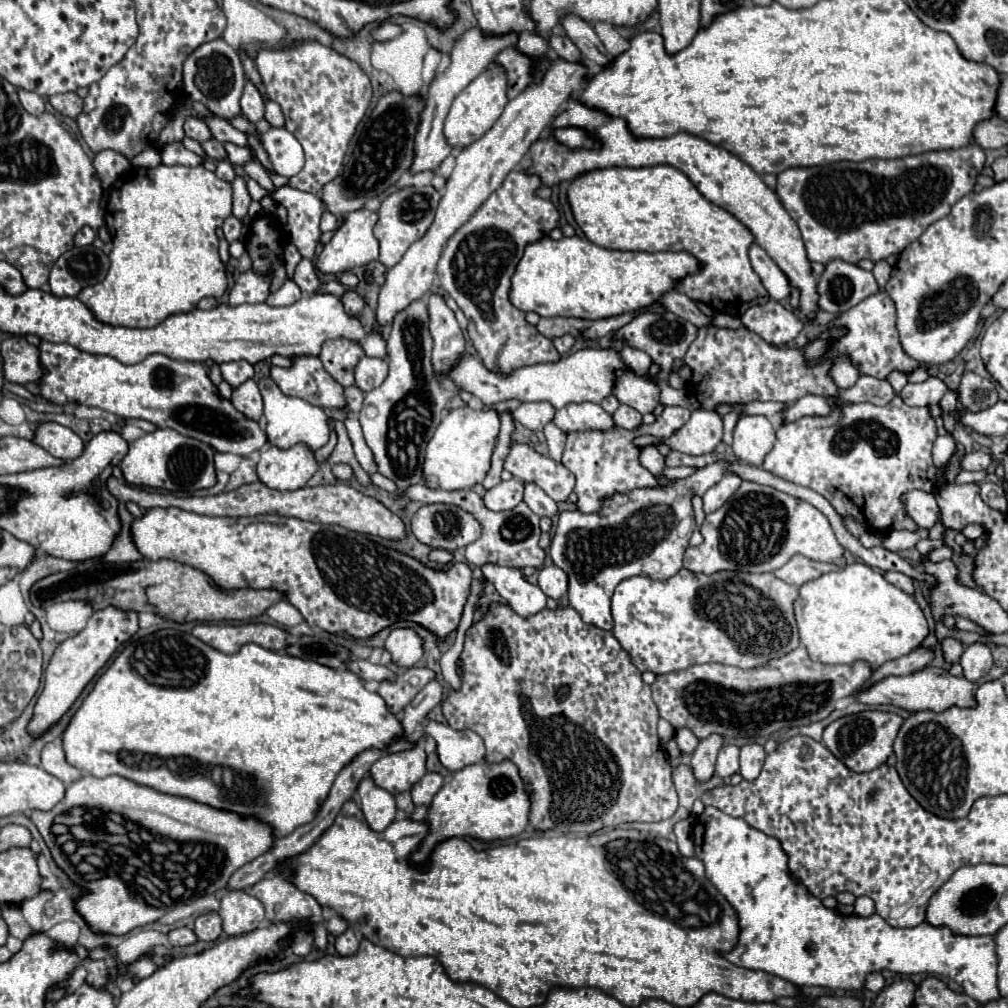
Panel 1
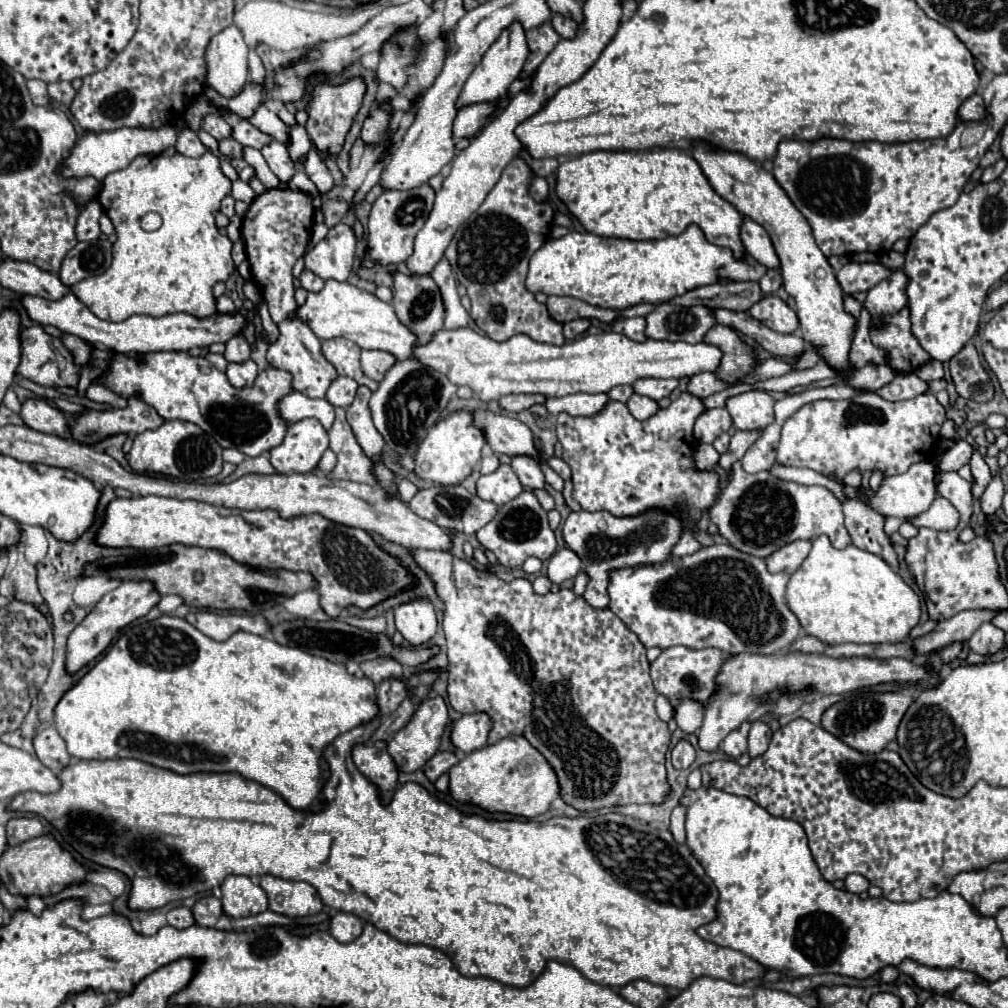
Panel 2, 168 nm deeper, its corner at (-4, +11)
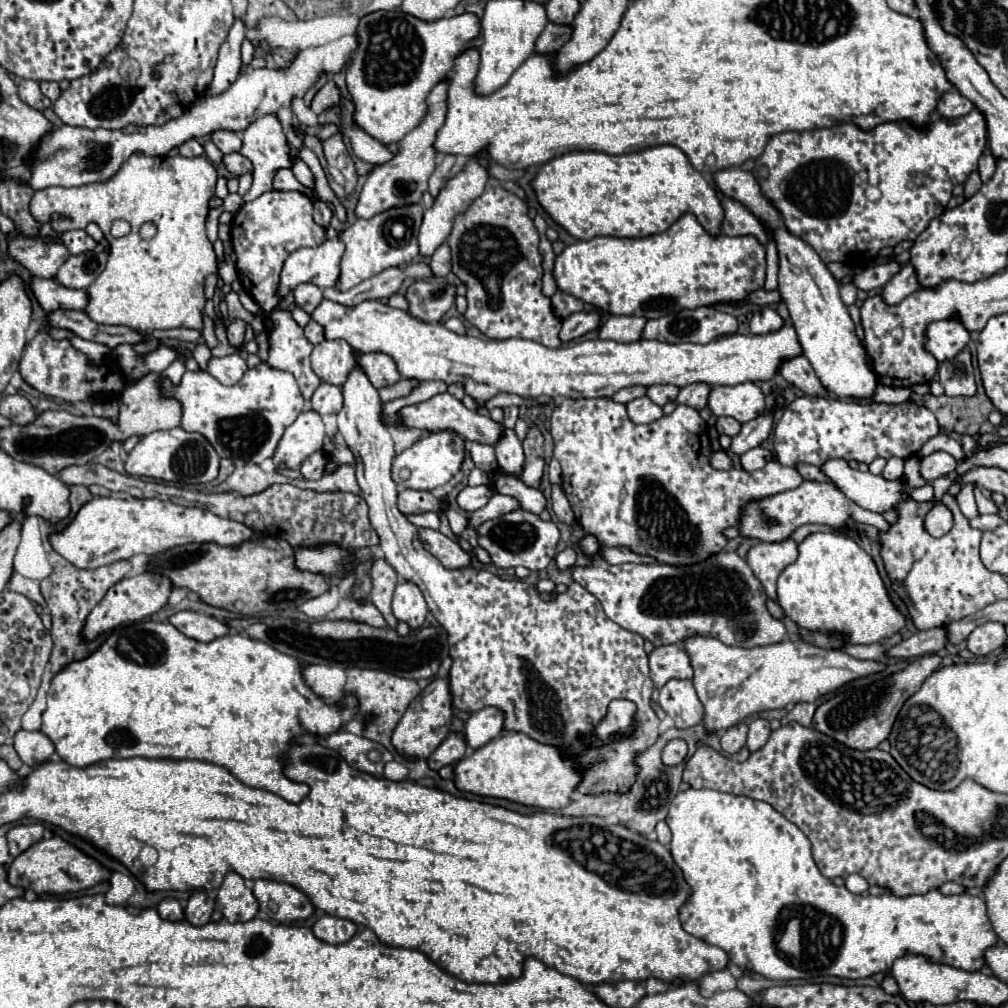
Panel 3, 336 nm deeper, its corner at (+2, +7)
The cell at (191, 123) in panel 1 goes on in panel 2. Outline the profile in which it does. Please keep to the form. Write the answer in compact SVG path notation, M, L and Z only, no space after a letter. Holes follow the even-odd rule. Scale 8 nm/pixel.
M207 114L203 118L203 130L209 132L217 140L231 136L231 124L223 116L217 116L217 114Z

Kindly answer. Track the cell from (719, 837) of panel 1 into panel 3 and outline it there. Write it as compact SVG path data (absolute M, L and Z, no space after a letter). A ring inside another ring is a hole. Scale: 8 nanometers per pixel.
M689 788L685 792L679 792L671 802L667 824L673 832L669 850L675 858L675 864L683 870L689 886L693 888L689 904L685 904L679 914L683 930L707 944L723 948L733 964L741 966L743 970L755 970L765 978L809 978L809 974L795 968L777 950L775 944L779 916L785 908L791 906L811 910L803 912L805 916L811 914L811 920L805 922L805 926L809 928L809 942L825 942L825 976L853 980L867 978L877 972L889 970L897 958L909 954L921 954L935 964L947 964L959 970L975 972L985 966L985 950L999 942L987 918L983 898L971 894L945 896L939 890L931 890L925 896L907 898L895 898L889 892L881 896L857 896L851 894L845 886L835 886L815 866L811 858L809 838L767 802L725 794L719 790Z

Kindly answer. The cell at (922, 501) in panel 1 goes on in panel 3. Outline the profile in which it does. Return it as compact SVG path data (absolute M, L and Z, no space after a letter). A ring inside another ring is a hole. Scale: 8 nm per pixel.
M915 456L907 458L903 476L901 476L899 480L885 480L883 476L875 476L875 474L871 474L871 472L865 472L865 474L863 474L863 472L859 472L859 470L849 468L849 464L847 464L845 460L841 460L841 458L837 458L837 460L827 460L821 470L835 482L835 486L837 486L851 502L855 502L857 506L861 506L861 508L865 508L865 510L877 512L877 514L883 514L883 512L887 512L887 510L895 510L901 502L905 502L905 500L911 498L905 490L917 488L917 486L923 486L923 484L925 484L925 480L923 480L923 476L921 476L921 472L919 472L919 458L915 458Z

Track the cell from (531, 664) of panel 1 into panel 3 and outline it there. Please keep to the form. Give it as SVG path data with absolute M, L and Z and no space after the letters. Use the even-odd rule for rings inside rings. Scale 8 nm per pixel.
M355 368L355 370L349 374L349 378L347 378L347 382L341 386L341 390L343 390L345 404L343 404L343 410L337 414L337 424L339 424L339 432L341 432L343 440L345 440L345 444L349 446L349 450L351 450L353 456L355 456L357 482L359 482L359 486L361 486L361 496L363 496L363 500L369 504L369 520L371 520L373 528L377 530L377 534L379 534L379 538L381 538L379 548L381 548L385 560L397 570L397 574L401 574L405 580L409 580L409 582L413 582L413 584L419 586L419 590L423 592L423 596L425 596L425 600L427 600L427 606L429 606L431 614L437 618L437 622L439 622L439 624L445 628L445 632L447 632L449 656L451 656L451 660L453 660L451 670L449 670L449 688L451 688L451 696L453 696L453 706L457 706L461 712L477 712L477 710L481 710L481 708L495 706L495 708L499 708L499 710L505 714L503 730L523 732L523 734L527 734L529 738L533 738L533 740L537 740L537 742L541 742L541 744L555 746L555 748L561 752L563 758L573 760L573 762L579 766L581 782L579 782L579 786L577 786L577 792L581 792L581 794L597 796L597 794L603 794L603 792L623 792L623 794L629 792L631 786L633 786L635 780L637 780L639 770L641 770L641 768L637 766L637 760L635 760L635 758L639 756L639 752L651 748L651 746L657 742L657 738L659 738L659 718L657 718L657 714L655 714L653 708L651 708L653 682L651 682L651 678L649 678L649 664L647 664L647 654L645 654L645 650L643 650L643 638L641 638L639 634L633 634L633 632L629 632L629 630L623 630L619 624L615 624L611 618L607 618L607 614L603 612L599 600L597 600L591 592L587 592L581 584L577 584L577 582L573 582L573 584L567 588L565 594L559 594L559 596L555 596L553 600L541 600L541 598L539 598L539 592L537 592L531 584L527 584L527 582L523 582L523 580L501 580L501 578L493 576L493 574L487 572L487 570L477 570L477 568L471 568L471 566L457 568L457 570L445 568L435 556L431 556L431 554L423 548L423 544L421 544L419 538L417 538L417 528L415 528L413 524L409 524L409 522L405 520L405 516L397 510L397 484L395 484L395 480L391 478L391 464L393 464L393 458L395 458L395 448L393 448L393 440L391 440L389 428L387 428L387 424L383 424L383 420L381 420L381 400L379 400L377 390L371 386L371 382L367 380L367 376L365 376L359 368ZM619 698L631 700L631 702L637 706L637 714L633 716L633 730L631 730L629 734L613 734L613 736L611 736L611 742L601 744L601 746L595 746L595 740L597 740L597 736L595 736L595 726L607 716L609 702L611 702L611 700L619 700Z

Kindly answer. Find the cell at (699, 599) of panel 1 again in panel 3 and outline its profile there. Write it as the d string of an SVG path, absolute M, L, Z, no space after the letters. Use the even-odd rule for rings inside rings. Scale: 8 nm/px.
M719 552L693 566L671 566L671 564L607 564L597 562L585 568L573 568L573 580L587 588L603 606L605 614L629 632L637 632L653 646L667 646L685 642L691 636L711 636L727 646L757 648L777 644L785 638L785 626L773 618L767 610L767 594L763 584L757 580L747 560L735 552Z

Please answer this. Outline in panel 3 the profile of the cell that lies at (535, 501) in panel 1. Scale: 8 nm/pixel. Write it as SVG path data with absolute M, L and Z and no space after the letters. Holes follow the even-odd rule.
M505 430L503 438L495 444L495 452L497 452L499 468L505 474L519 476L523 472L525 452L523 452L523 446L521 446L521 440L515 436L513 430Z

